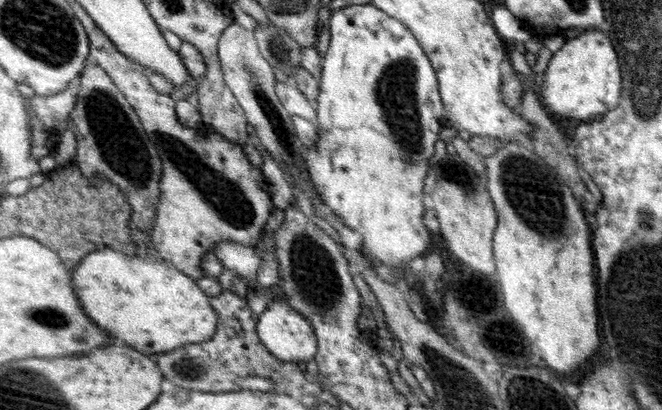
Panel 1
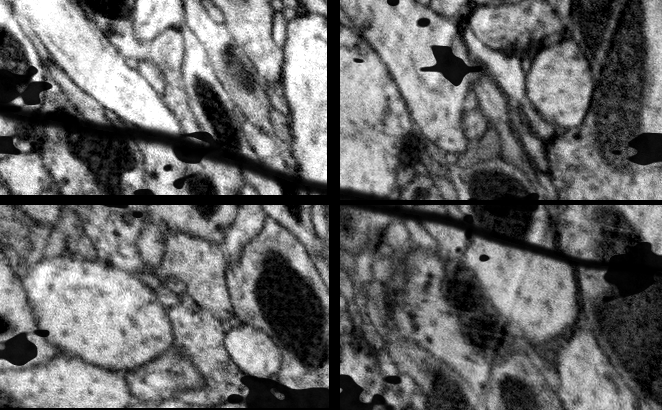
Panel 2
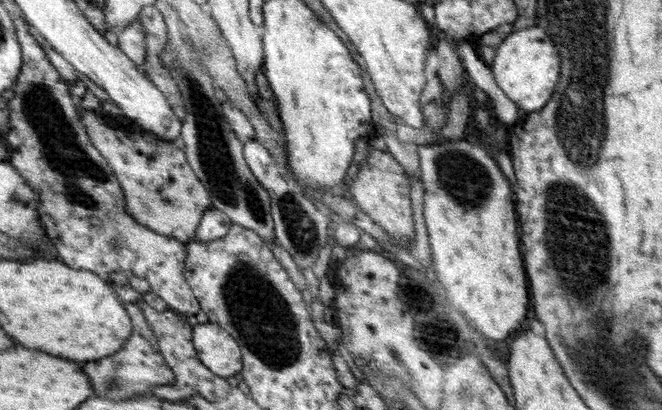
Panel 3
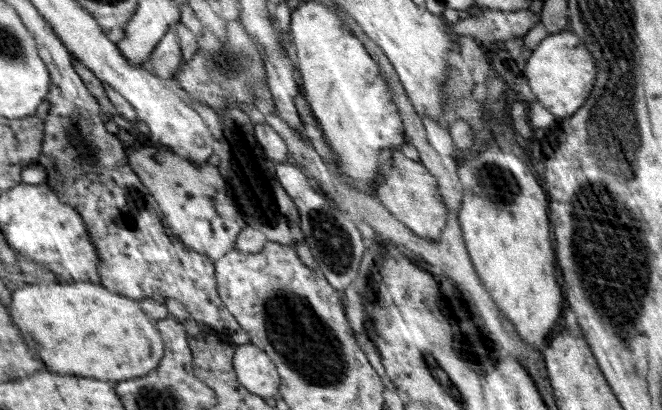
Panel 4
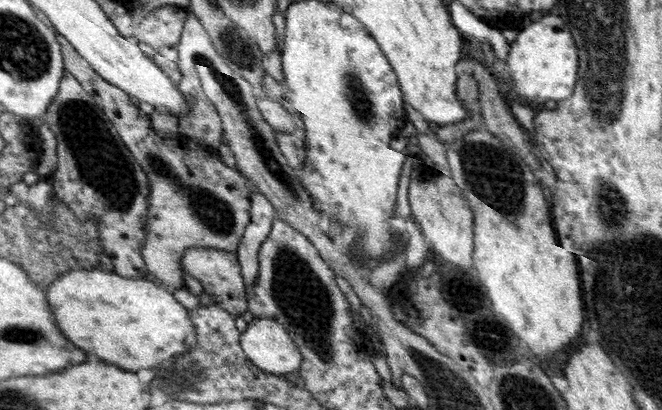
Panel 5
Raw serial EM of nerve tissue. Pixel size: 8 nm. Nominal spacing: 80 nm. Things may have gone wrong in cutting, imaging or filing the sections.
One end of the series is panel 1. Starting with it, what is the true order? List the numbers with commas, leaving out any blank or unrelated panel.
1, 5, 2, 3, 4

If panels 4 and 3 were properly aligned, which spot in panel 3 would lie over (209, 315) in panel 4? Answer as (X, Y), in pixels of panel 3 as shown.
(173, 298)

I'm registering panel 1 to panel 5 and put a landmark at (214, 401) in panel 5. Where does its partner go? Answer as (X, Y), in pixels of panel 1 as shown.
(227, 392)

